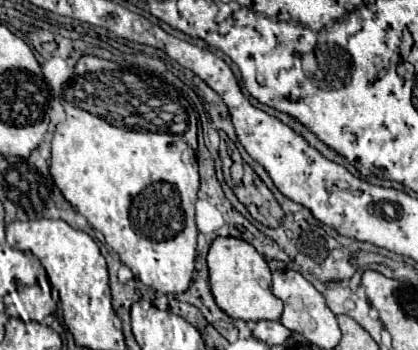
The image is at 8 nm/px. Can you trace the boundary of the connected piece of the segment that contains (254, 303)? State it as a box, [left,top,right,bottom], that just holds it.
[209,237,281,321]

